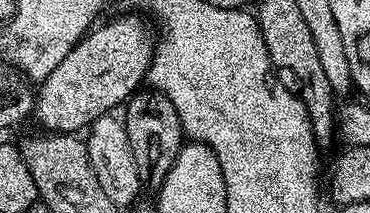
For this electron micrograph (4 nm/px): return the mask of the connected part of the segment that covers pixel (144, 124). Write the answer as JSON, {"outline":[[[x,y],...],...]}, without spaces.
{"outline":[[[145,87],[125,102],[123,112],[127,139],[131,139],[131,151],[135,154],[135,167],[139,170],[141,184],[146,190],[156,191],[163,179],[167,179],[167,171],[171,171],[171,163],[175,163],[183,144],[179,111],[175,111],[175,103],[171,103],[167,95],[158,89]]]}

